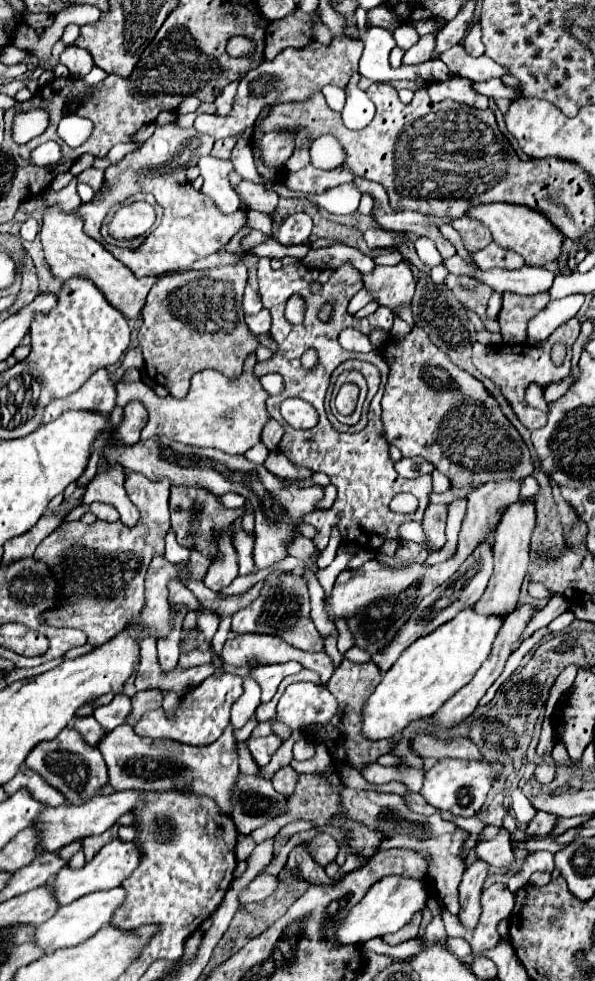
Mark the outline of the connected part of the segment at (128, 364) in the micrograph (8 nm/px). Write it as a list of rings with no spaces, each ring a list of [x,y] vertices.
[[[139,347],[128,351],[122,364],[117,368],[115,372],[110,373],[110,379],[112,382],[117,384],[120,381],[118,379],[122,378],[125,371],[132,368],[138,369],[139,371],[144,370],[144,359],[142,356],[142,351]]]

